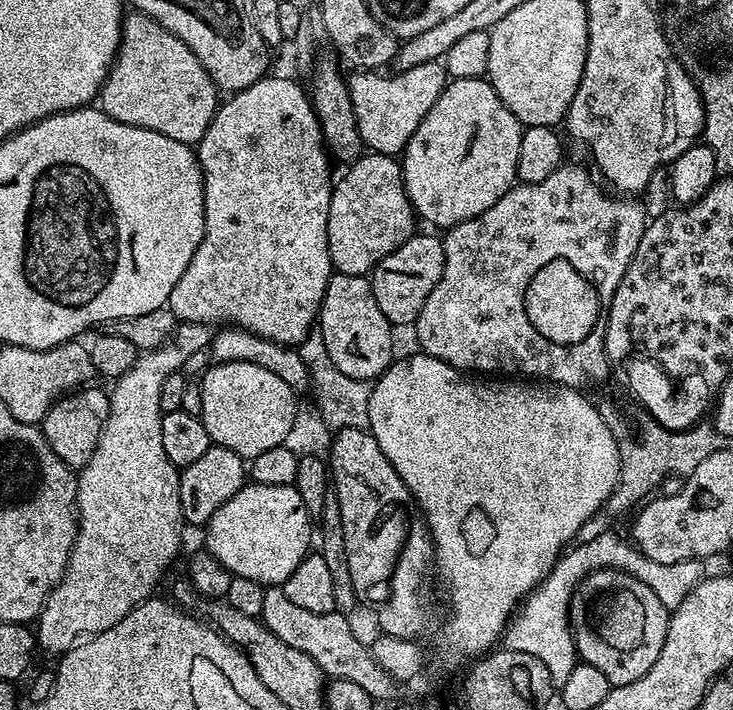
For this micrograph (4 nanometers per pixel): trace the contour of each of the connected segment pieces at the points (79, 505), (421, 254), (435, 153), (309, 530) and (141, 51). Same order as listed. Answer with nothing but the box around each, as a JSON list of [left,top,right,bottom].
[[35,322,214,658],[370,235,446,326],[402,79,521,230],[206,482,314,586],[98,10,218,146]]

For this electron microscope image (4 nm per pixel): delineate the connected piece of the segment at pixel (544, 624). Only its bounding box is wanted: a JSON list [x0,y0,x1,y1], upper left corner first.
[503,532,706,690]

